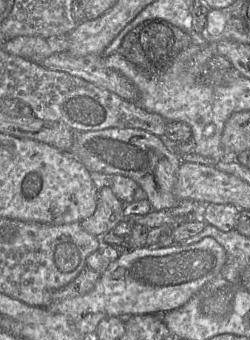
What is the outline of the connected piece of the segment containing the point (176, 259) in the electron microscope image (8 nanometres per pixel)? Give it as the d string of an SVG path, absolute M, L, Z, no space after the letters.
M212 237L190 245L121 251L117 260L100 275L93 290L74 298L51 302L47 308L75 323L87 314L98 312L121 318L142 314L162 315L185 305L219 275L226 261L225 249Z

